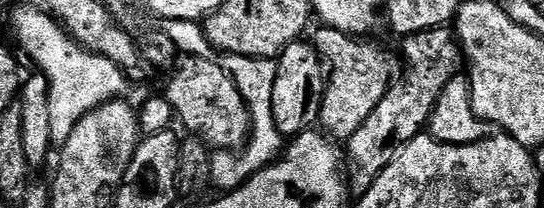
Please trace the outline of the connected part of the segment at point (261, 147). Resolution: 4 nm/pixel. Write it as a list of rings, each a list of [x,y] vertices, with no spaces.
[[[235,54],[225,55],[222,60],[225,70],[233,76],[242,99],[250,107],[251,135],[246,145],[240,150],[217,150],[211,155],[211,185],[220,192],[237,190],[254,174],[264,167],[273,165],[282,156],[286,140],[276,128],[272,114],[272,91],[276,80],[277,61],[266,58],[240,57]]]

